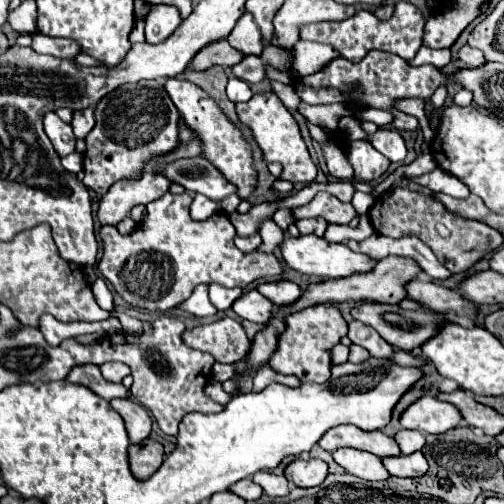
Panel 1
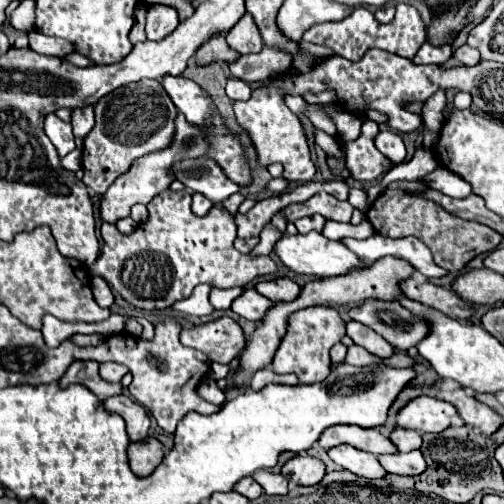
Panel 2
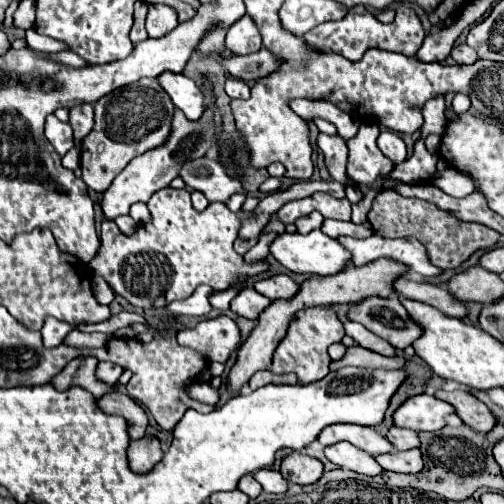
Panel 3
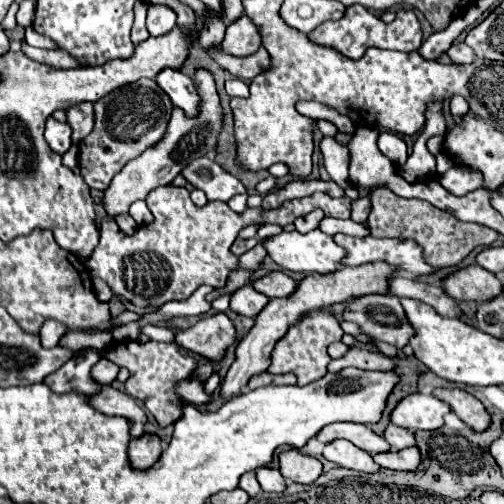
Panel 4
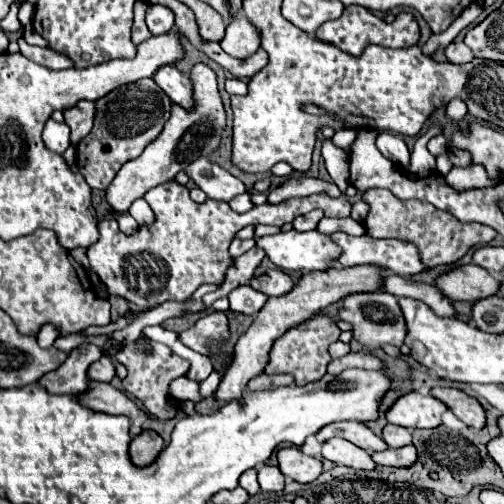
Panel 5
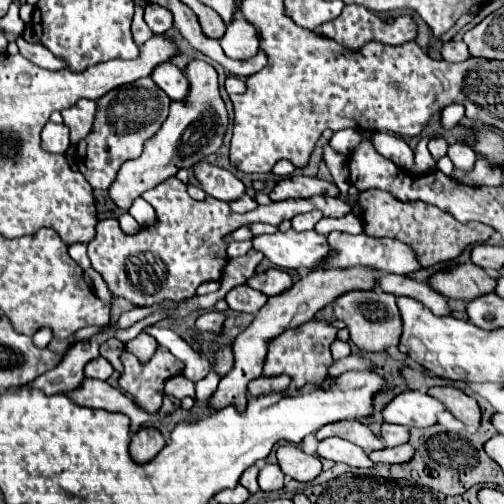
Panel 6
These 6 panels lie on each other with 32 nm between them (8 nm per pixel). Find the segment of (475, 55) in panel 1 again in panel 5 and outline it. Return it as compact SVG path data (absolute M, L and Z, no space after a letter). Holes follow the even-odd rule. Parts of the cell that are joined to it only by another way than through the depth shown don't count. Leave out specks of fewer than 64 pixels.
M452 42L452 44L444 50L444 54L446 54L448 60L454 62L454 64L466 64L468 60L474 60L472 50L470 50L464 42Z

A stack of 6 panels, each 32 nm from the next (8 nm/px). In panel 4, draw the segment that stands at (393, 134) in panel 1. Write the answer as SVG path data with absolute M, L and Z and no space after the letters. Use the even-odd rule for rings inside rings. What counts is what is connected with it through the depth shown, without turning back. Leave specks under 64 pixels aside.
M380 132L378 136L378 148L384 156L388 156L396 166L402 166L408 158L406 154L406 144L400 136L396 136L394 132Z

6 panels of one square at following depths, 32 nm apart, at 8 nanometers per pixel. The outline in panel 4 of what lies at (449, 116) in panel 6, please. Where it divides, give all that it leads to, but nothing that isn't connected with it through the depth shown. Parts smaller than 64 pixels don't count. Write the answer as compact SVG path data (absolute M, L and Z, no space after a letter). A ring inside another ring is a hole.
M454 96L450 102L450 112L454 118L460 118L468 112L468 102L464 102L464 96Z

